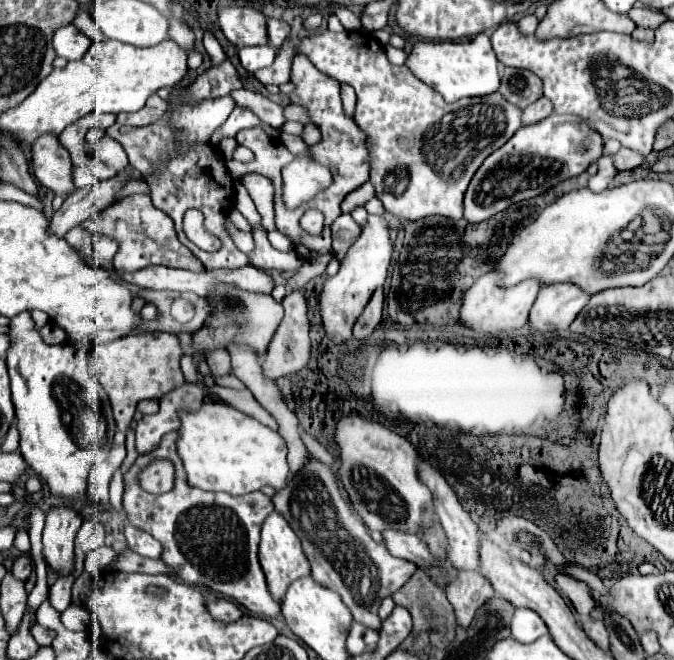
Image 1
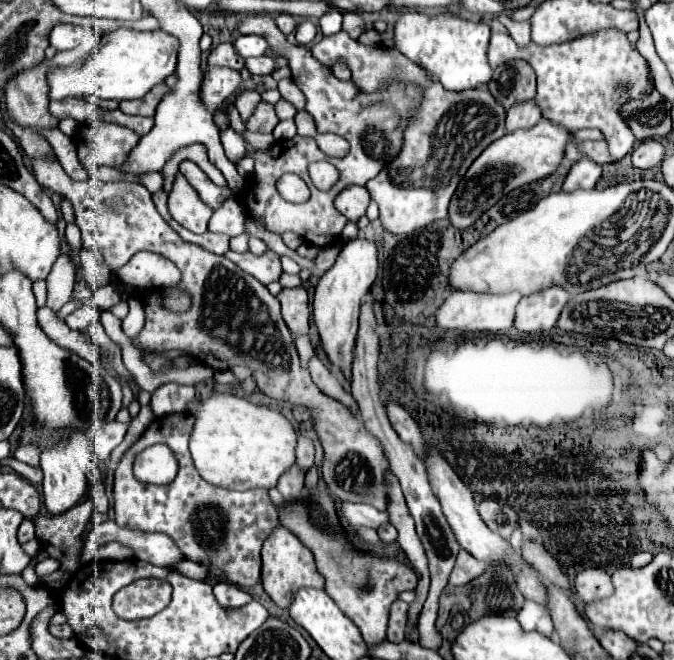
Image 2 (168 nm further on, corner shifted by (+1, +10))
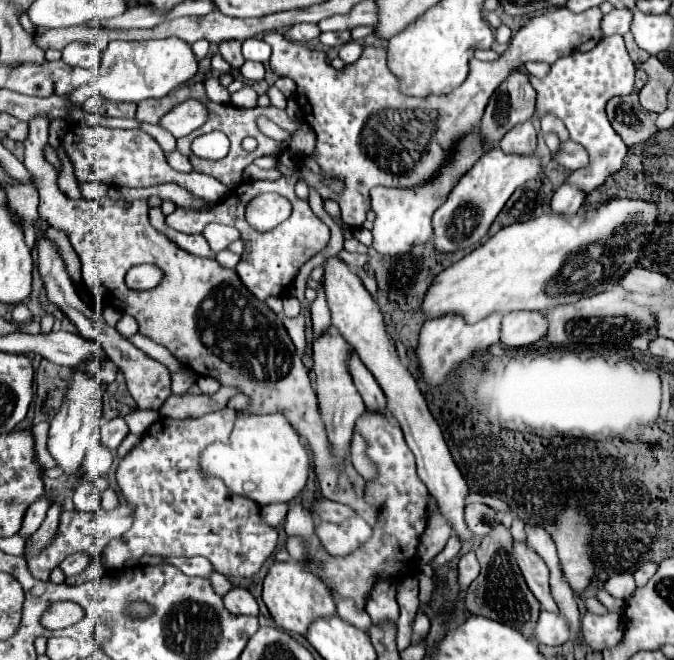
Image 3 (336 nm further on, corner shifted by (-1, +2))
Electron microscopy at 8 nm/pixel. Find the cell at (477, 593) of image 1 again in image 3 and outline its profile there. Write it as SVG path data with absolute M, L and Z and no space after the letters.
M474 551L464 553L458 561L458 585L460 589L468 589L468 585L478 577L480 573L480 563L474 555Z

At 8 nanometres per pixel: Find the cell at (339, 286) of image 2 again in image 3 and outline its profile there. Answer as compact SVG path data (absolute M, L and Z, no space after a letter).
M328 329L324 335L314 337L312 353L314 353L318 405L320 405L320 413L322 413L326 431L328 431L328 439L332 443L334 453L338 453L338 457L346 457L354 425L358 417L362 417L362 413L366 411L366 407L362 405L362 397L352 381L350 369L348 369L348 359L354 353L354 349L340 333L332 333L332 329Z

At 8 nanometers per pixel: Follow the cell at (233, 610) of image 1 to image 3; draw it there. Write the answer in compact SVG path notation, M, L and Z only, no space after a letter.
M230 589L224 595L224 607L230 613L244 613L244 615L258 615L258 603L246 589Z

